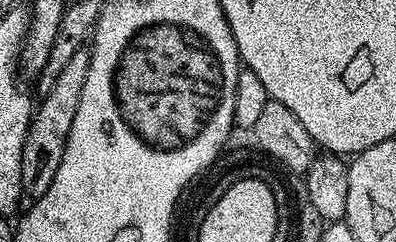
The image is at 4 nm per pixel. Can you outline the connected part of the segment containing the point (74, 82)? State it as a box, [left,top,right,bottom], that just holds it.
[22,48,90,199]

